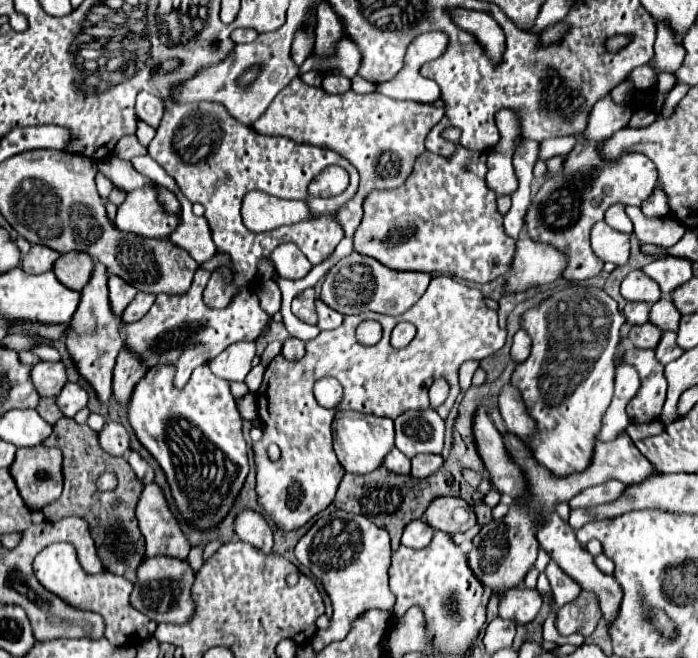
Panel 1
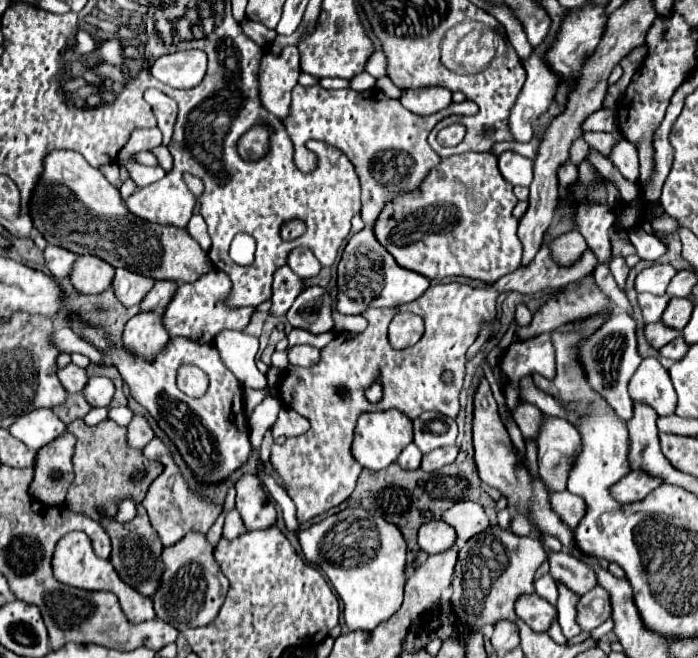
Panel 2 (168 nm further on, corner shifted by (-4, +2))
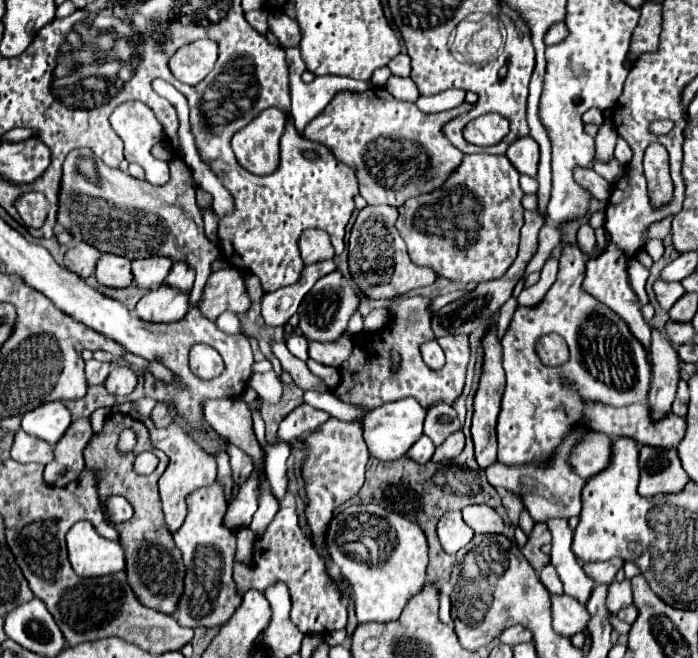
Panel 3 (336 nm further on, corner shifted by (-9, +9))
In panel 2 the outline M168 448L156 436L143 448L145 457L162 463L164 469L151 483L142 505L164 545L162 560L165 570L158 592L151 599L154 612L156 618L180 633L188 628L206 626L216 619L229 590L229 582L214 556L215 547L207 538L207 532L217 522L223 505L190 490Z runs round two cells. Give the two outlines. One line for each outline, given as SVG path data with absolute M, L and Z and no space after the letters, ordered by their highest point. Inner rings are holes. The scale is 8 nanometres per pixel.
M156 436L143 448L145 457L162 463L164 467L159 477L151 483L147 495L142 501L148 518L150 518L150 524L152 524L152 528L158 533L164 547L170 547L175 543L179 543L182 537L186 536L190 530L207 533L210 527L217 522L218 516L220 516L223 510L223 505L216 504L213 499L206 498L202 494L190 490L189 484L182 477L180 468L174 463L174 457L172 457L173 455L168 448Z
M190 530L179 543L164 547L162 560L165 570L162 574L158 592L155 592L151 601L156 618L162 619L163 622L176 628L179 633L188 628L203 627L212 623L222 608L229 590L229 582L227 582L227 578L216 561L214 549L215 547L212 547L208 541L207 533L198 532L198 530Z

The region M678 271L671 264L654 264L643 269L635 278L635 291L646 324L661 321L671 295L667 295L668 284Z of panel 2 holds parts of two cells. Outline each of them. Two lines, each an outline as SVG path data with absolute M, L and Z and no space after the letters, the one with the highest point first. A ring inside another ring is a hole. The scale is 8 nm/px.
M654 264L643 269L635 278L635 291L652 293L653 295L666 294L668 284L677 275L678 271L671 264Z
M639 293L637 295L639 306L642 308L641 312L646 324L657 323L661 321L662 315L668 307L671 295L653 295L652 293Z

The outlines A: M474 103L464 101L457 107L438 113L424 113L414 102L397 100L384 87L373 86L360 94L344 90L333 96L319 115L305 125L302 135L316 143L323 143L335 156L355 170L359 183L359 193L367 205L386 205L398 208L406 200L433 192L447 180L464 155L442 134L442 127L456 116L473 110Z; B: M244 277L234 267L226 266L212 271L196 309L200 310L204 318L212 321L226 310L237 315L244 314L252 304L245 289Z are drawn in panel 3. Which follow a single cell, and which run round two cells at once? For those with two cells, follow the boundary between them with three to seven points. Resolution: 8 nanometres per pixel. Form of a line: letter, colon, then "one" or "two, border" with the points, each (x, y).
A: one
B: one

